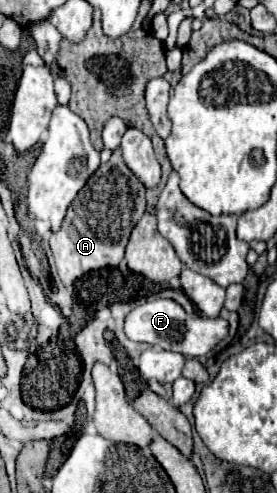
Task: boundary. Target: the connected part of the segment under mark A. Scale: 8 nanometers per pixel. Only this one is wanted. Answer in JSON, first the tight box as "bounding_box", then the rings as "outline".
{"bounding_box":[49,149,145,285],"outline":[[[115,149],[111,159],[101,163],[99,169],[87,179],[85,187],[67,209],[61,229],[49,239],[61,281],[69,285],[93,269],[117,267],[123,261],[129,233],[145,213],[145,207],[143,183],[125,165],[121,149]]]}

